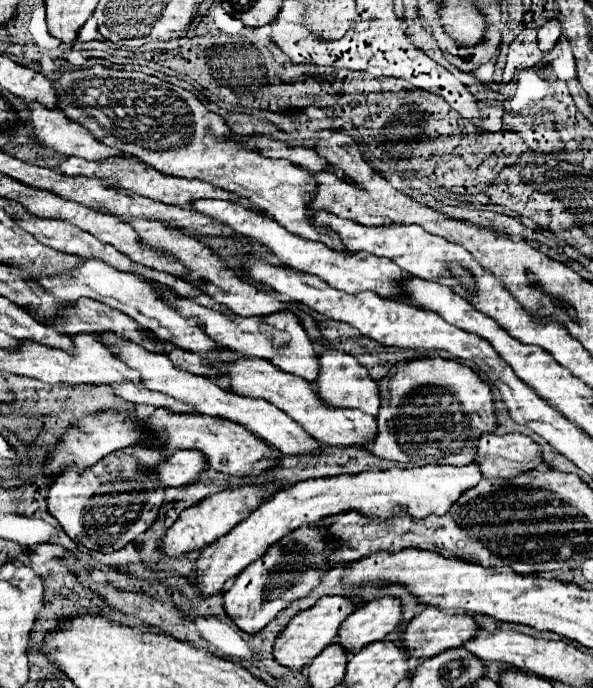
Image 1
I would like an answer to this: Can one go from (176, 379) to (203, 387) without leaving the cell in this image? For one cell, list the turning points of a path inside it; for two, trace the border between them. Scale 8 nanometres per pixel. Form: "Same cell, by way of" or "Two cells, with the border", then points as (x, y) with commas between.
Same cell, by way of (190, 384)

